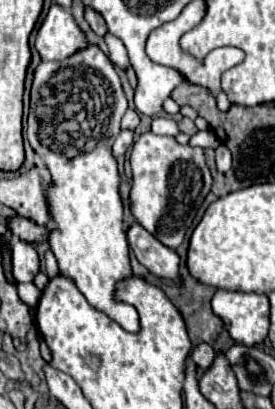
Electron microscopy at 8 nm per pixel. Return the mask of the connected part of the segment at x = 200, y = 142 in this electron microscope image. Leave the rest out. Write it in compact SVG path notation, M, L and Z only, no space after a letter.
M208 129L208 131L198 131L194 137L190 137L190 145L194 145L194 147L212 147L212 149L216 149L218 145L220 145L220 139L216 137L216 133L212 131L212 129Z

